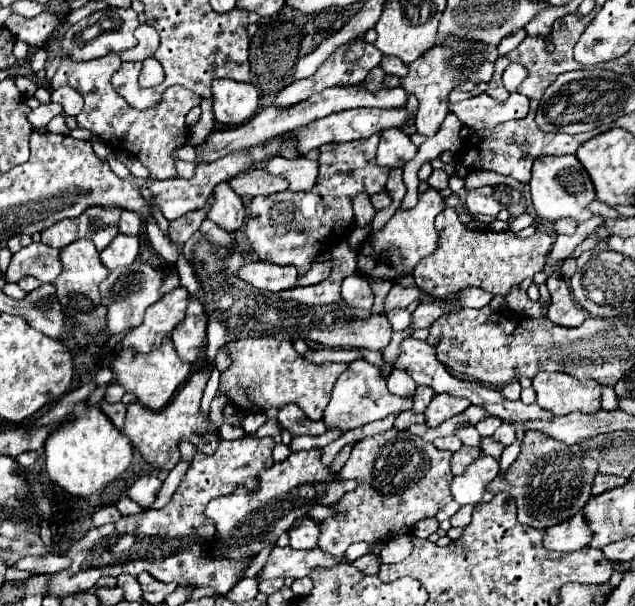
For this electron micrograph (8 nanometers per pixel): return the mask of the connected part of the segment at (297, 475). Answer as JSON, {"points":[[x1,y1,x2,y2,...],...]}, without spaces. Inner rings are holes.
{"points":[[319,447,293,451,283,463,275,463,261,473,259,491,253,493,253,499,249,499,249,493,241,487,231,495,213,499,207,505,205,515,217,523,217,547,221,555,229,555,231,559,257,555,269,541,275,541,285,529,289,529,295,517,305,515,313,505,333,505,357,487,355,479,337,479,333,467,323,465,321,457,323,451]]}

